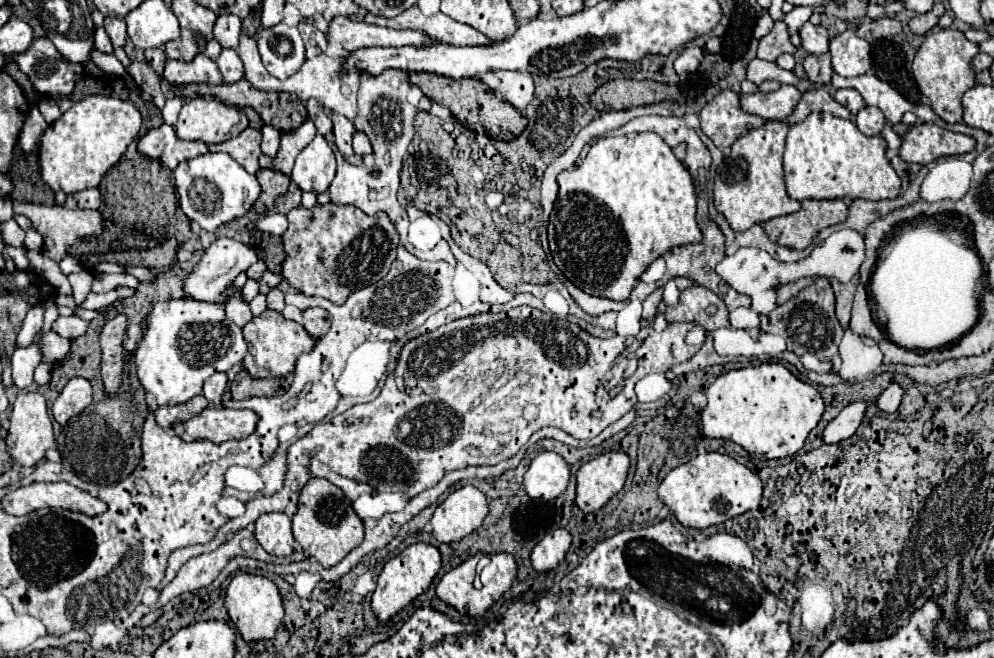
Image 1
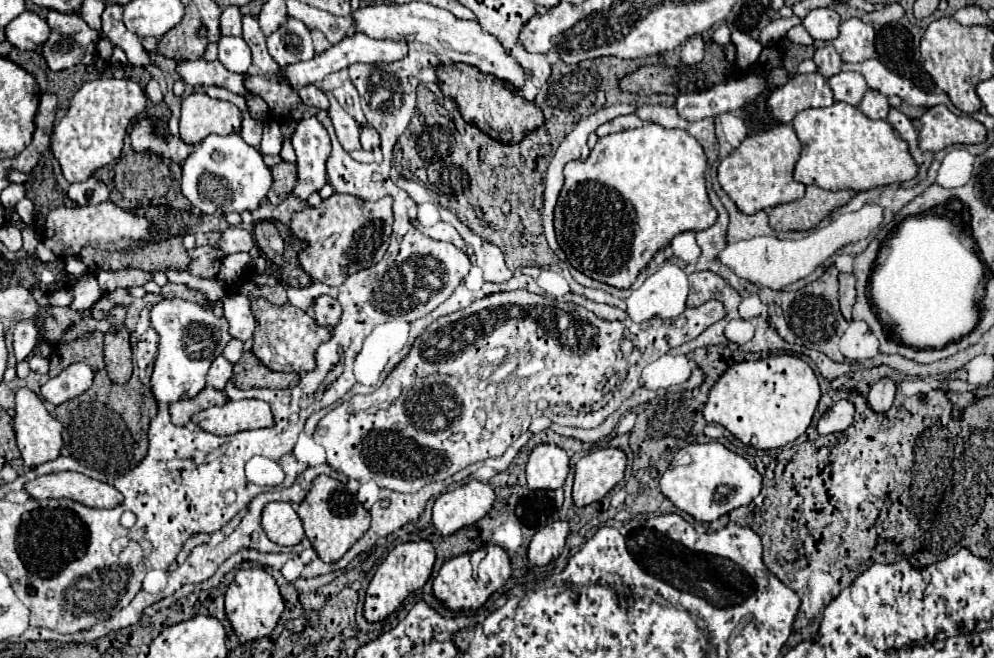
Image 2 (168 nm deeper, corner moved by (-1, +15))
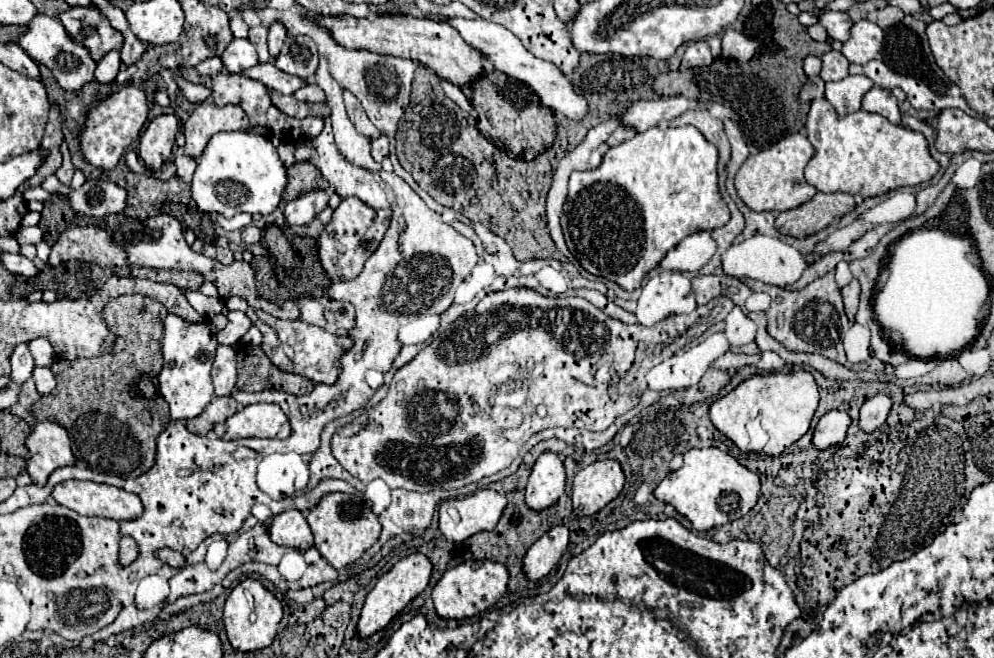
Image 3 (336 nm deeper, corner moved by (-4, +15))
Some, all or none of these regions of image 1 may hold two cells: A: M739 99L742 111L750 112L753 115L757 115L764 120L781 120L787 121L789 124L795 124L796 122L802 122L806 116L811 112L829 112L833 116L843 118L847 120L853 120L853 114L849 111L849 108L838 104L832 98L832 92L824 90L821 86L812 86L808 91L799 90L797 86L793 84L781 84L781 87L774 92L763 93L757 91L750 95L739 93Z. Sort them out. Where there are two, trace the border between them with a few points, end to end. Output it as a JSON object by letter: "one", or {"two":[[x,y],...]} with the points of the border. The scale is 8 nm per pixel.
{"A":{"two":[[804,91],[795,106],[787,120]]}}

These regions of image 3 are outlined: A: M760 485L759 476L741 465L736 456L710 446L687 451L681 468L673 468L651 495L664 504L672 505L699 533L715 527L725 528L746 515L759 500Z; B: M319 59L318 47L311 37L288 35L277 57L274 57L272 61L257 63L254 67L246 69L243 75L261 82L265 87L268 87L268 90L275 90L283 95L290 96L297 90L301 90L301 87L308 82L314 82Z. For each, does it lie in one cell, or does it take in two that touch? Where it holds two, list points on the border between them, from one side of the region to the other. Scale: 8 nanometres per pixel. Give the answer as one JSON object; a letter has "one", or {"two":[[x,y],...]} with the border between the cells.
{"A":"one","B":{"two":[[272,61],[281,70],[302,76],[307,82]]}}

